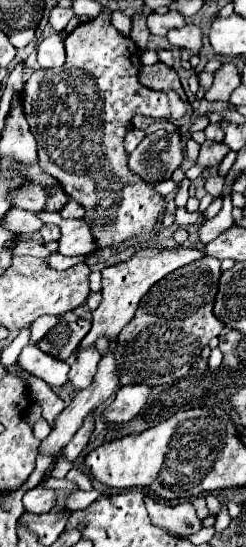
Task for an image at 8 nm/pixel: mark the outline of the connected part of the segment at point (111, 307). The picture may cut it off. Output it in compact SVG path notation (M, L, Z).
M141 249L139 253L135 253L129 261L123 261L119 265L113 265L113 267L107 267L101 271L103 275L103 301L101 305L93 311L93 325L91 325L91 331L87 333L87 337L79 343L77 347L77 353L81 349L89 349L89 347L95 347L95 341L99 337L105 337L109 341L113 341L113 337L117 337L121 333L121 329L129 323L129 319L135 315L135 309L141 301L141 297L151 289L153 283L157 283L159 279L163 279L165 275L169 275L171 271L191 263L191 261L197 261L201 259L205 253L197 251L197 249L175 249L175 251L167 251L167 249Z

